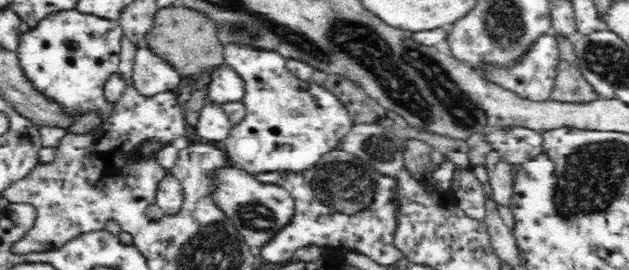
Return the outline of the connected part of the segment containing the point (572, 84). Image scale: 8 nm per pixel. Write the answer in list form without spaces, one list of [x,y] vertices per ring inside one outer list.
[[[552,30],[552,34],[557,40],[560,62],[550,98],[560,102],[586,102],[599,99],[599,94],[596,94],[596,90],[584,80],[577,69],[573,51],[574,38],[555,32],[555,30]]]

